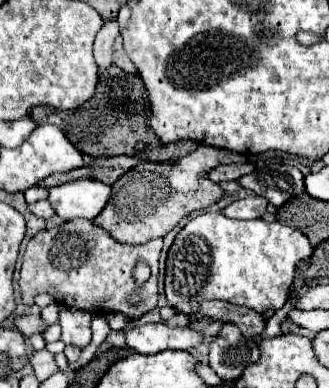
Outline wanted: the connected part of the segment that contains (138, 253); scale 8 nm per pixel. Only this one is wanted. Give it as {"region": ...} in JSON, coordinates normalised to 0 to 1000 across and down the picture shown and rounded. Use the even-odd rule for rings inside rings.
{"region":[[[222,564],[204,570],[179,585],[161,590],[131,590],[106,611],[88,616],[82,642],[70,652],[70,678],[64,678],[64,714],[58,714],[58,740],[70,755],[76,781],[100,781],[100,765],[119,755],[149,755],[179,786],[222,791],[240,802],[271,802],[289,812],[325,812],[325,807],[374,807],[380,817],[422,822],[447,802],[459,802],[477,786],[477,673],[483,652],[495,637],[495,616],[459,616],[435,631],[380,631],[350,621],[319,590],[283,580],[271,564]],[[416,678],[441,678],[459,688],[459,714],[435,729],[429,740],[429,765],[435,776],[422,791],[392,791],[386,786],[386,760],[410,745],[410,714],[404,698]]]}

